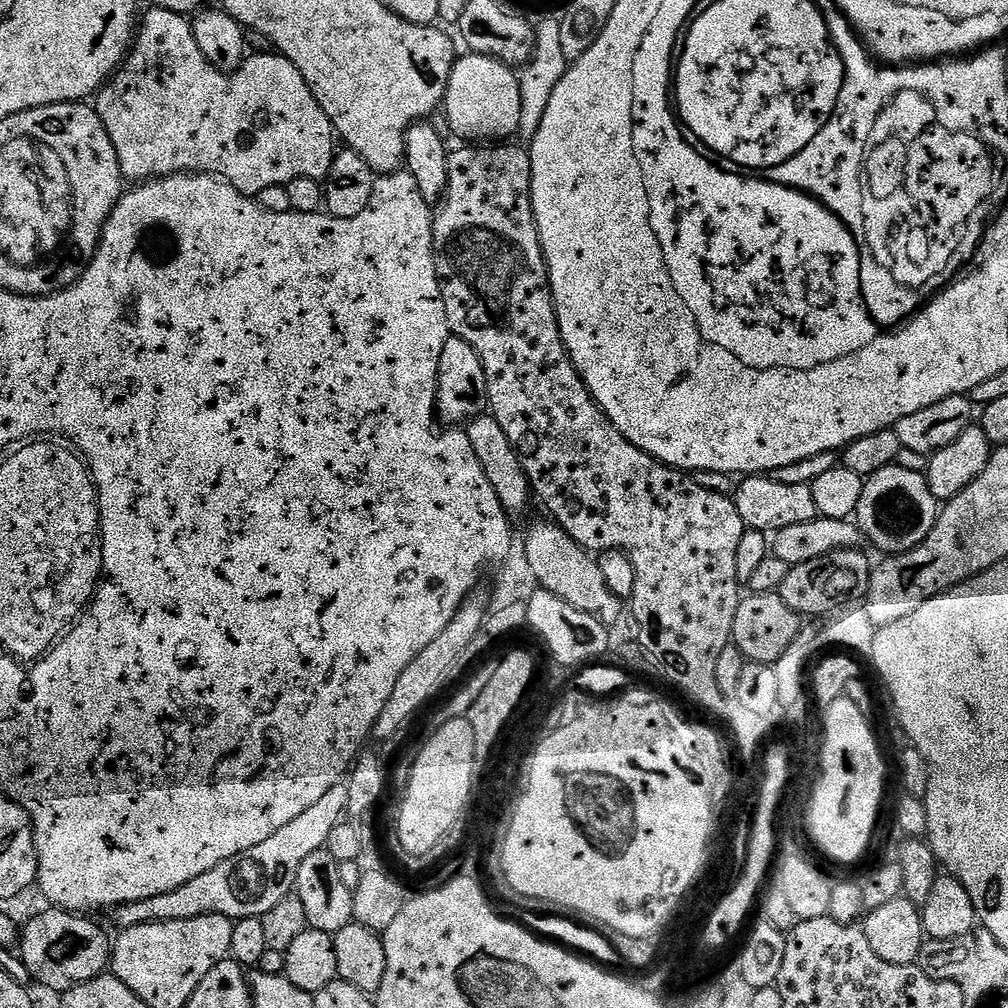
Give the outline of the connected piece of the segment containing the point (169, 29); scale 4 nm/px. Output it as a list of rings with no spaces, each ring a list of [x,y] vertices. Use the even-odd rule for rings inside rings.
[[[149,7],[148,13],[143,13],[138,24],[138,31],[132,41],[131,49],[124,57],[123,64],[112,73],[112,79],[100,89],[94,100],[96,113],[102,118],[106,126],[106,134],[110,134],[110,142],[114,142],[114,150],[120,159],[120,172],[125,181],[147,182],[162,176],[173,176],[176,172],[207,172],[209,176],[219,176],[230,186],[234,186],[239,192],[253,198],[259,197],[262,190],[266,190],[271,184],[286,186],[292,180],[298,178],[310,178],[323,181],[328,175],[334,159],[334,129],[326,110],[318,106],[318,98],[310,90],[306,78],[285,56],[264,52],[261,56],[249,55],[244,63],[234,72],[222,72],[216,65],[211,64],[202,54],[198,42],[192,33],[192,20],[187,15],[179,12],[171,12],[165,8]]]

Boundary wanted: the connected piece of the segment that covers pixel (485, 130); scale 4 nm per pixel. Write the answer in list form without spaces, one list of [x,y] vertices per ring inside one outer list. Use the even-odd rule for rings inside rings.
[[[464,54],[457,59],[456,64],[452,67],[450,74],[450,82],[448,89],[444,95],[444,103],[442,105],[442,112],[448,115],[448,124],[452,127],[452,132],[456,136],[461,136],[461,141],[464,142],[504,142],[509,138],[515,137],[520,130],[520,119],[522,118],[522,94],[520,93],[520,77],[508,65],[498,62],[489,56],[477,56],[475,54]]]

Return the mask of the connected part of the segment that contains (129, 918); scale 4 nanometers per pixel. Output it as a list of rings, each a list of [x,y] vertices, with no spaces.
[[[340,786],[332,788],[326,794],[322,794],[322,798],[318,798],[318,802],[314,802],[314,806],[310,806],[310,810],[298,814],[298,818],[294,818],[294,822],[286,822],[286,826],[282,826],[282,830],[270,834],[270,838],[266,838],[266,842],[258,842],[258,846],[250,846],[250,850],[242,850],[242,854],[234,854],[234,858],[226,858],[226,862],[218,862],[218,866],[214,870],[206,870],[206,874],[198,874],[198,878],[190,878],[190,882],[186,882],[186,886],[178,886],[178,890],[170,890],[166,894],[158,894],[154,898],[142,898],[138,902],[119,904],[117,908],[111,909],[110,916],[117,924],[117,929],[120,930],[152,924],[156,920],[174,922],[175,920],[198,918],[210,914],[228,916],[233,922],[251,916],[263,918],[270,910],[274,910],[274,906],[278,906],[278,902],[282,902],[282,898],[293,895],[298,870],[302,866],[302,862],[306,862],[306,858],[310,858],[310,854],[314,854],[319,848],[327,845],[330,830],[334,830],[334,826],[338,826],[345,819],[346,806],[345,789]]]

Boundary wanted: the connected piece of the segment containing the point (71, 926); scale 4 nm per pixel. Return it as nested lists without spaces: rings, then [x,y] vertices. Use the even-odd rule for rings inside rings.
[[[49,907],[48,912],[40,912],[28,925],[23,925],[22,931],[20,933],[20,942],[18,945],[18,955],[21,960],[23,960],[26,970],[32,976],[33,981],[38,985],[41,984],[44,988],[53,988],[56,994],[63,994],[71,990],[74,986],[78,986],[82,982],[90,982],[96,976],[105,975],[106,969],[109,967],[110,961],[112,959],[112,940],[110,936],[107,936],[98,925],[92,920],[87,920],[87,915],[77,914],[75,912],[69,912],[67,910],[61,910],[59,908]]]

